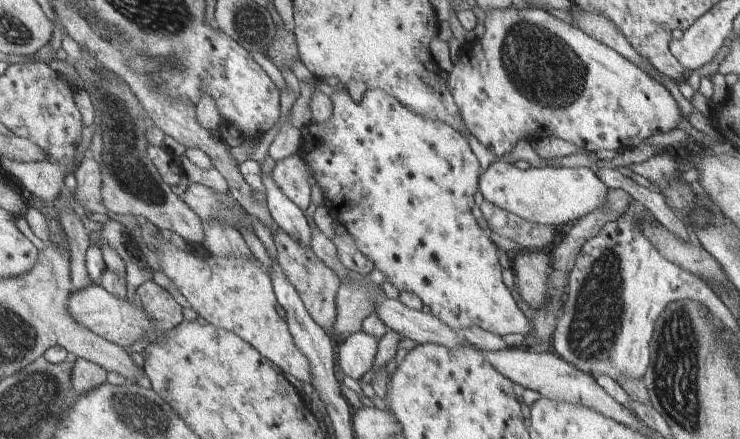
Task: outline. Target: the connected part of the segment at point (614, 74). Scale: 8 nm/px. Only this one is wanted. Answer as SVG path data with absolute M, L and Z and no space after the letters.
M513 6L505 10L490 10L485 18L484 34L482 34L480 42L470 42L467 46L463 46L458 56L460 56L458 62L453 64L454 68L446 76L446 86L449 86L450 94L458 105L460 116L463 118L467 130L474 135L474 138L478 139L478 142L484 148L488 148L496 158L502 158L504 155L511 153L518 144L518 140L536 140L537 127L540 127L540 134L544 134L544 136L560 138L566 140L566 142L576 144L578 148L597 153L598 150L620 151L636 148L650 135L665 134L674 128L678 128L683 118L678 103L661 82L656 82L644 70L638 68L636 64L632 64L630 60L626 60L616 50L612 50L612 48L598 42L598 40L594 40L579 28L571 26L544 10L532 10L532 8L516 10Z

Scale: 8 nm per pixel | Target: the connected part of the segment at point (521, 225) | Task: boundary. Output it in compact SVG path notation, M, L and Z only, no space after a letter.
M484 201L481 205L483 220L498 236L514 240L523 250L535 248L542 250L554 240L557 228L550 225L523 222L514 213L502 210L494 204Z

